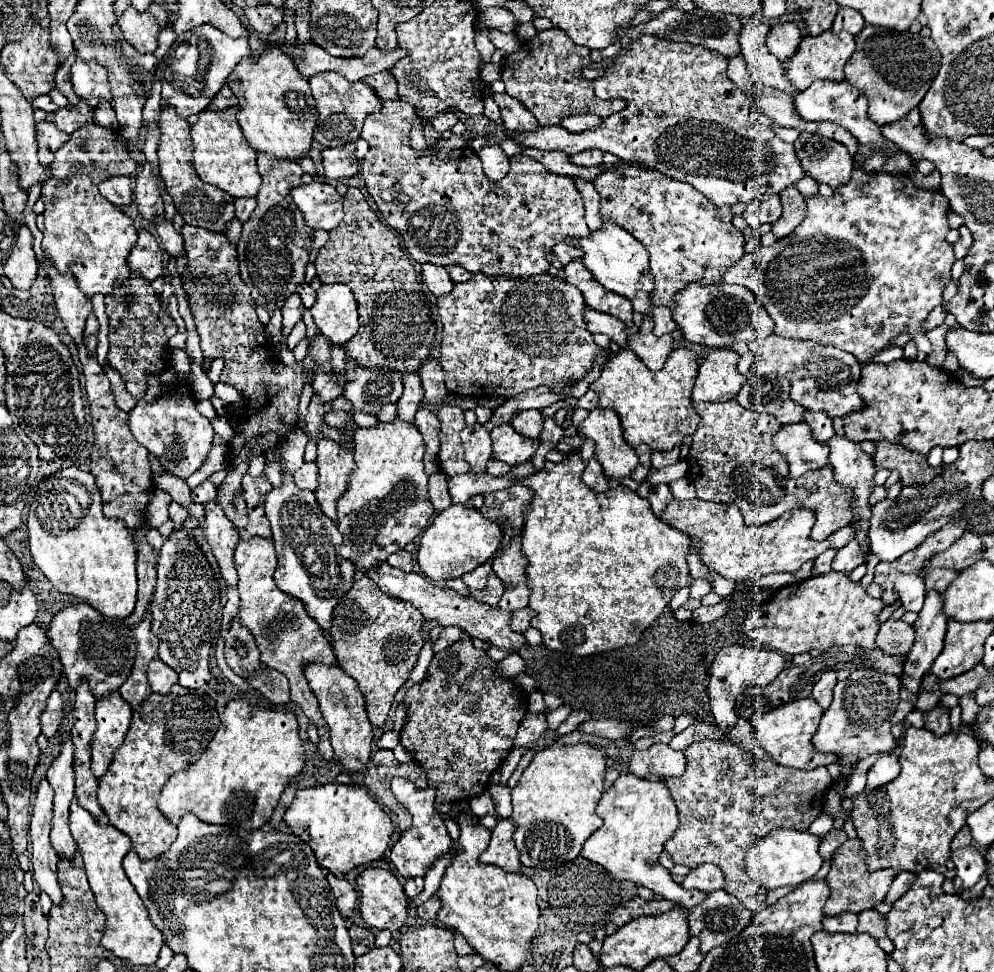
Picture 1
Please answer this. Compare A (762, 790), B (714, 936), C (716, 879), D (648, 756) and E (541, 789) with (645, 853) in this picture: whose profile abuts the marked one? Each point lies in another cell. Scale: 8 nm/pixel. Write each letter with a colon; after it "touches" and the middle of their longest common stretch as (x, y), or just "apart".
A: touches (676, 810)
B: touches (697, 903)
C: touches (693, 889)
D: touches (636, 775)
E: touches (599, 826)

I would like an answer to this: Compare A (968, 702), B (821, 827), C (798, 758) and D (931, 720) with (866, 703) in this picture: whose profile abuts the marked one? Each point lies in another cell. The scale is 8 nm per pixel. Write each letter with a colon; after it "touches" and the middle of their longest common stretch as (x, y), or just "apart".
A: apart
B: apart
C: touches (812, 741)
D: apart

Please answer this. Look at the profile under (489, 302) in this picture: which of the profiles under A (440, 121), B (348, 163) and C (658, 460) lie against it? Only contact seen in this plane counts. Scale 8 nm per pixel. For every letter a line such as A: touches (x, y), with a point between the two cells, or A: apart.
A: apart
B: apart
C: apart

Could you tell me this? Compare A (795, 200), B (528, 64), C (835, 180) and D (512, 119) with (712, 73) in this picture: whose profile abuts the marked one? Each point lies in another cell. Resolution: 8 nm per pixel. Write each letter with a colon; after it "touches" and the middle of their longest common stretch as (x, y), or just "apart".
A: touches (785, 188)
B: touches (608, 99)
C: touches (799, 160)
D: touches (524, 130)

